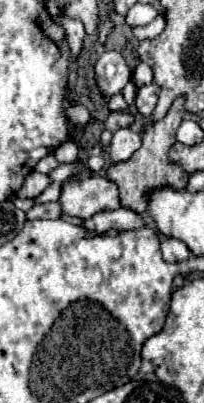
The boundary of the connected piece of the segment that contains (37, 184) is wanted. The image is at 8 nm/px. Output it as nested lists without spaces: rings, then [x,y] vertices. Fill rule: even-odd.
[[[33,172],[19,190],[19,198],[37,198],[47,188],[47,184],[49,184],[49,176],[41,176],[39,172]]]

